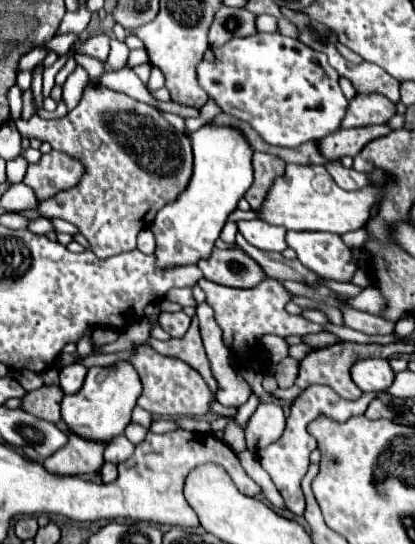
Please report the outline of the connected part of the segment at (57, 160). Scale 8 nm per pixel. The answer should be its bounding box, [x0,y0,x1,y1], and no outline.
[23,151,85,201]

